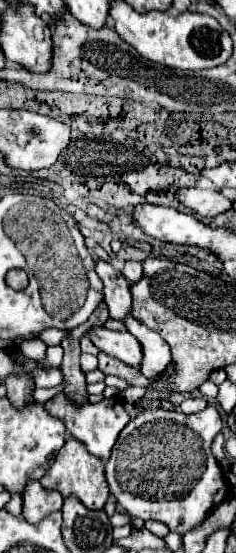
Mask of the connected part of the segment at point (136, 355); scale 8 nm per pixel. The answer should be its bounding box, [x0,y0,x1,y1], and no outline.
[87,326,143,368]

